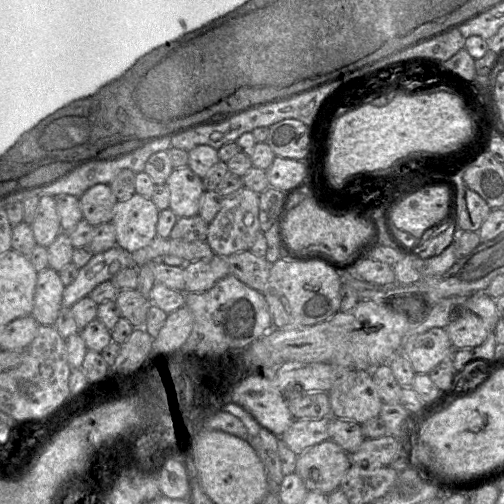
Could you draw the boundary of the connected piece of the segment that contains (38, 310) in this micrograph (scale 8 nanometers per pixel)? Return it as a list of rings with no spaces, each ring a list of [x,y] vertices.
[[[48,267],[38,272],[31,314],[40,325],[54,326],[62,308],[64,289],[58,271]]]

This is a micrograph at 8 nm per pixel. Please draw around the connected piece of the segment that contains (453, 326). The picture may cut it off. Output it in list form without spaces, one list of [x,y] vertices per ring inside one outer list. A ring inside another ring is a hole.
[[[474,293],[464,303],[462,314],[445,327],[454,350],[481,345],[499,320],[496,301],[486,293]]]

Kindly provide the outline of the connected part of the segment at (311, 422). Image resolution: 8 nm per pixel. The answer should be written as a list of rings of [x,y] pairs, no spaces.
[[[330,418],[294,420],[280,438],[299,456],[314,445],[329,439],[329,420]]]

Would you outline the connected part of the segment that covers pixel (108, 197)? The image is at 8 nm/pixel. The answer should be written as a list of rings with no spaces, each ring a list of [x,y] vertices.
[[[96,184],[80,197],[83,218],[94,227],[112,223],[118,199],[108,184]]]

